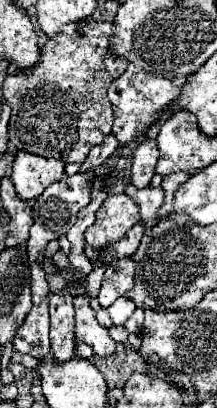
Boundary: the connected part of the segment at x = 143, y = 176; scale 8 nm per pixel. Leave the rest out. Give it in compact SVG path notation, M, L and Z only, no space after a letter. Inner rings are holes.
M145 139L145 143L139 143L133 153L133 165L131 165L131 185L137 189L143 189L151 183L155 175L155 163L157 163L159 151L155 139Z

